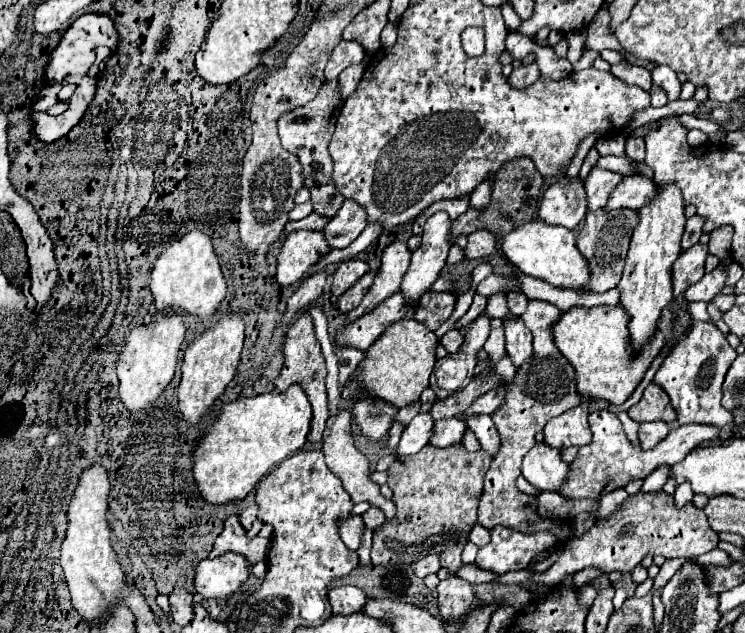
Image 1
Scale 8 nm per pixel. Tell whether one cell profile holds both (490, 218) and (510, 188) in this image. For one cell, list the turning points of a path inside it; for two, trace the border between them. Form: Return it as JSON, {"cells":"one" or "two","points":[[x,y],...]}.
{"cells":"one","points":[[498,203]]}

